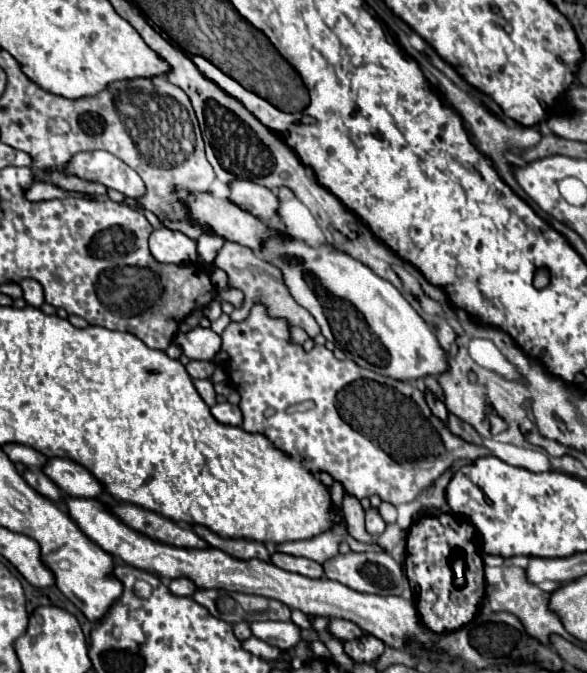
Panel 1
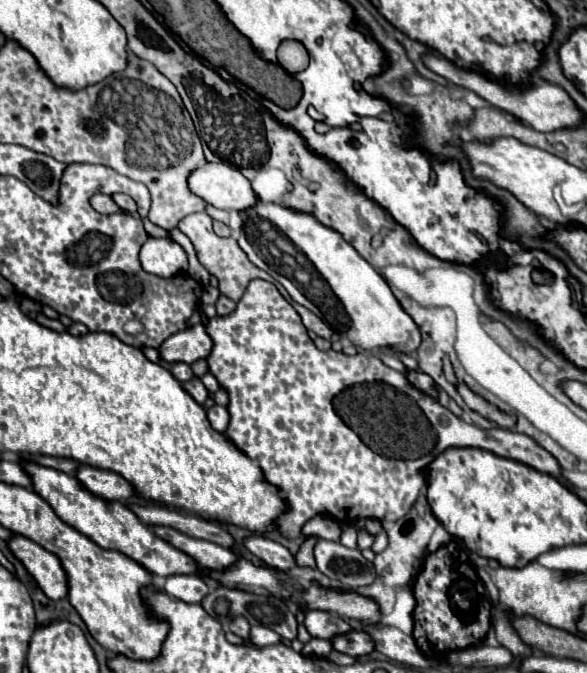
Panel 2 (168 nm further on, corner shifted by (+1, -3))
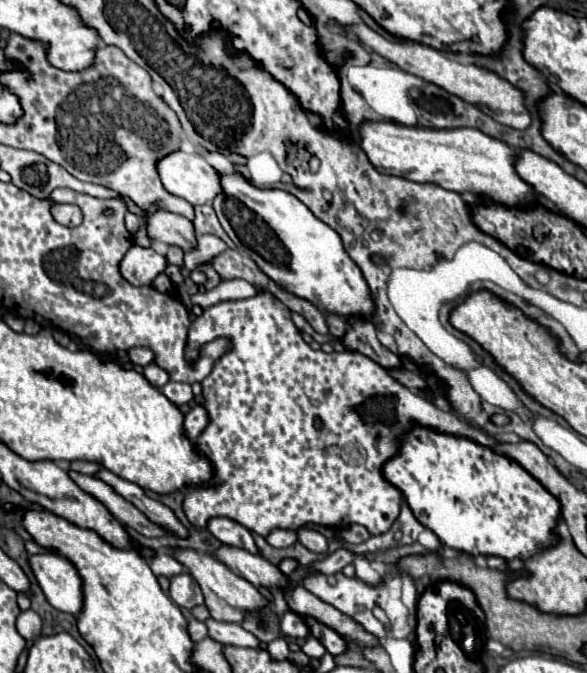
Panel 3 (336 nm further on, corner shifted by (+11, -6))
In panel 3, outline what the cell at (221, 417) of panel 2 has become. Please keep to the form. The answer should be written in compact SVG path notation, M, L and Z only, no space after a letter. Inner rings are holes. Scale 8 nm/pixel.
M194 406L186 418L184 418L184 432L190 440L198 440L198 436L204 432L204 428L208 426L210 418L208 418L208 412L204 406Z

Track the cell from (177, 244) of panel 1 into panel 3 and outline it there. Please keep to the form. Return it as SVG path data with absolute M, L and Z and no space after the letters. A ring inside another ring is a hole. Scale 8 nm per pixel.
M132 244L132 248L120 262L120 274L134 286L146 286L152 284L154 278L166 270L166 264L166 258L154 248Z

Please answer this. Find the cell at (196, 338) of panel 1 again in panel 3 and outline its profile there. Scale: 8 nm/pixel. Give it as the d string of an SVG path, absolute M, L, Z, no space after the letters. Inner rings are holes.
M130 348L128 354L130 354L130 360L138 366L148 366L154 362L154 352L150 348Z

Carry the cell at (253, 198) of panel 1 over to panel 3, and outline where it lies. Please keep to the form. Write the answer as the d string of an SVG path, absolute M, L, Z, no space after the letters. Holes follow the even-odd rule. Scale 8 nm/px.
M174 152L160 160L158 172L164 188L170 194L188 200L192 206L212 204L218 194L224 194L220 172L200 154Z

